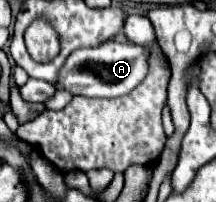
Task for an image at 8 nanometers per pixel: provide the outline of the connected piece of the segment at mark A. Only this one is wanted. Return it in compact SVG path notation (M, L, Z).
M108 41L108 45L100 45L96 49L78 49L72 53L72 57L68 57L64 63L64 81L60 81L56 87L84 97L120 97L140 85L148 75L148 69L150 63L144 47L136 43Z

